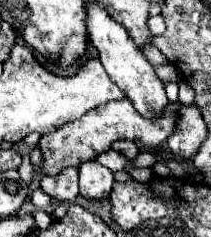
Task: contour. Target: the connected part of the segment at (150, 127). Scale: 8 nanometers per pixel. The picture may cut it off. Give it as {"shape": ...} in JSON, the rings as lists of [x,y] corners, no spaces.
{"shape":[[[128,98],[102,104],[100,108],[94,108],[92,112],[84,114],[78,120],[72,120],[64,126],[60,126],[56,132],[50,132],[48,136],[42,136],[38,146],[44,154],[42,172],[46,174],[58,174],[66,166],[80,166],[86,160],[92,160],[96,154],[106,152],[114,140],[136,140],[144,148],[156,148],[168,140],[172,130],[176,130],[176,124],[180,120],[180,104],[170,102],[168,108],[156,118],[140,116]]]}

